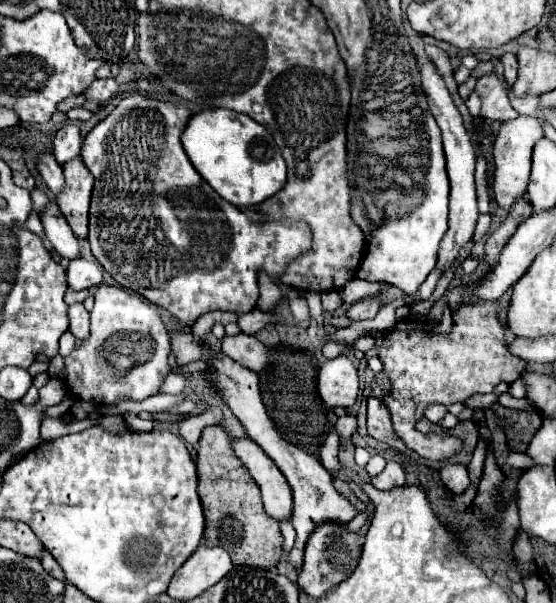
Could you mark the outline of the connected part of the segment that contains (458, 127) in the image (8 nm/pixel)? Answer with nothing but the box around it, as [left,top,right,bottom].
[418,60,478,268]

